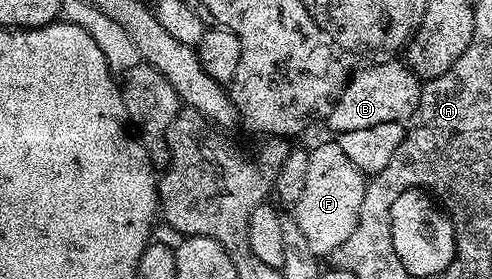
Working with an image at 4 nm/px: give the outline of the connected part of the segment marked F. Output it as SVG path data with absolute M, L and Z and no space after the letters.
M327 140L321 146L311 147L310 165L306 175L306 189L302 200L294 208L295 222L317 256L331 256L338 244L346 244L350 232L358 224L362 208L362 196L366 185L366 175L338 148L335 140Z

